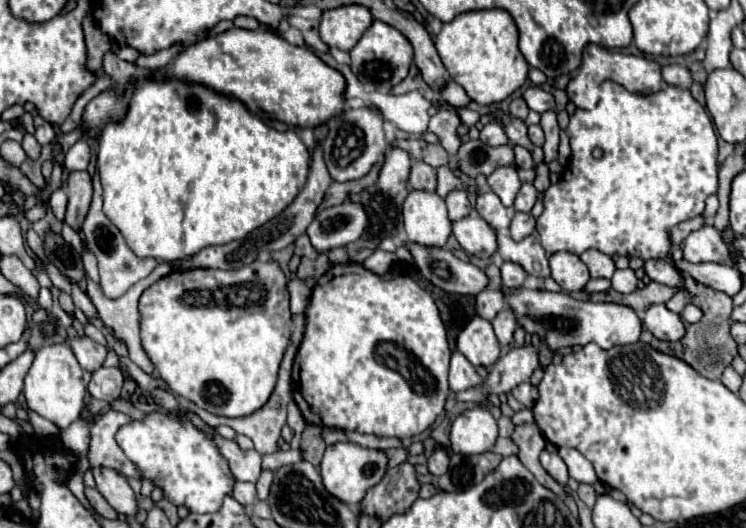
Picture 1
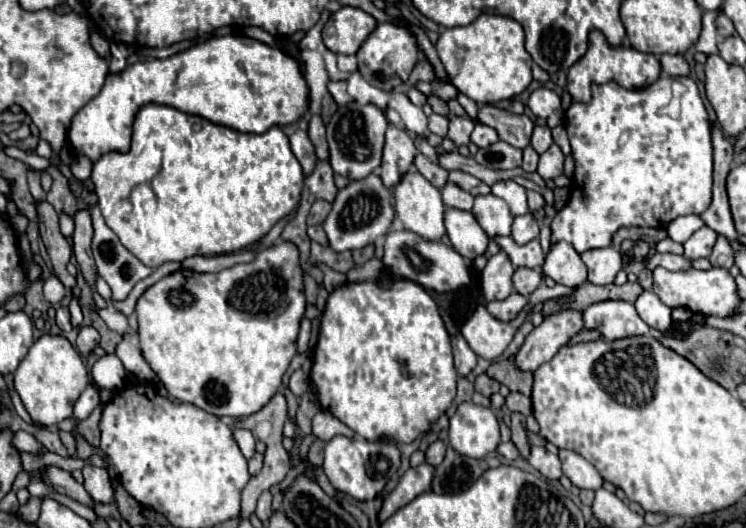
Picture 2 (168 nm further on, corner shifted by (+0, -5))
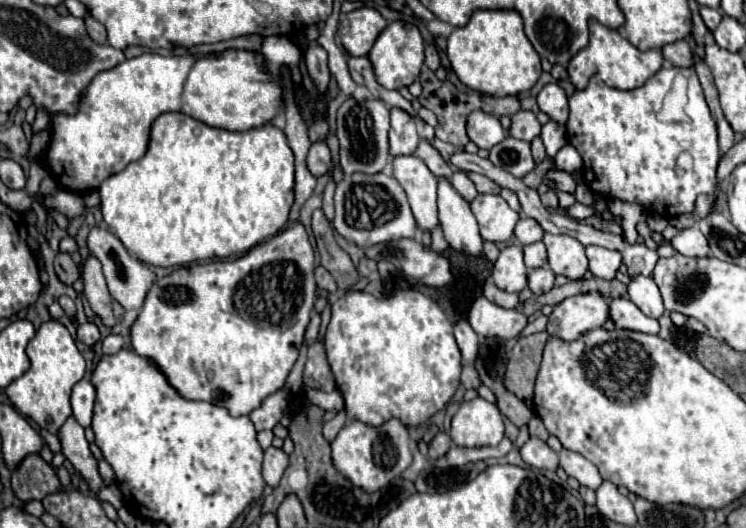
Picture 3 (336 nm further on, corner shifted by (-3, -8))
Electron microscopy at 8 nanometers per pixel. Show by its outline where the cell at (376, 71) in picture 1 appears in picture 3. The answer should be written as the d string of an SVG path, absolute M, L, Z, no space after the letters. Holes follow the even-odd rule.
M394 21L374 41L368 57L370 57L372 65L374 65L376 79L378 79L378 83L382 87L386 87L386 89L408 87L420 75L420 69L422 69L422 63L424 63L424 41L422 41L422 35L420 35L420 31L414 25L410 25L406 21Z

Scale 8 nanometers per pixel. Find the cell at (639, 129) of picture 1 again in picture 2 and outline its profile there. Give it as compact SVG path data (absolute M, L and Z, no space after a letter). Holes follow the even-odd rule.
M663 74L647 88L625 90L617 82L593 84L589 102L573 102L567 110L567 134L575 158L575 176L569 202L555 214L551 242L567 240L581 254L591 248L611 246L613 234L621 226L651 226L665 228L671 220L685 214L701 214L711 202L711 176L713 176L713 147L709 114L697 84L685 76L687 92L681 100L681 116L669 118L668 111L659 111L671 100L673 78Z

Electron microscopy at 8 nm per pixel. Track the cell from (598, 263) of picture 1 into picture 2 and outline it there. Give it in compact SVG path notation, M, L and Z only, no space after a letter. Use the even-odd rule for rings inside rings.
M593 248L581 254L585 266L589 268L589 282L593 284L611 284L621 270L621 254L615 248Z

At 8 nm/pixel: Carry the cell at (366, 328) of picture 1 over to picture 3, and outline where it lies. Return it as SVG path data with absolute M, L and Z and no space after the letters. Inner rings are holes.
M413 287L397 289L386 299L378 299L364 291L348 291L332 305L324 347L338 391L344 397L348 419L364 421L364 425L380 427L392 417L406 427L424 425L446 407L460 385L462 361L452 335L452 323L430 297Z

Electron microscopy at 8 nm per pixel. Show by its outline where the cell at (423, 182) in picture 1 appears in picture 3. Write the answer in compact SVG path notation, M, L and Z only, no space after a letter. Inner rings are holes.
M422 139L414 155L420 157L420 159L426 163L426 167L432 171L432 175L436 175L438 179L440 179L440 177L444 177L444 179L450 179L450 177L452 177L452 169L450 169L450 165L448 165L448 161L444 161L444 159L440 157L440 153L438 153L428 141Z

